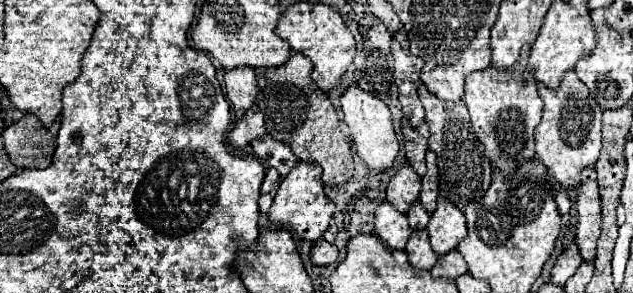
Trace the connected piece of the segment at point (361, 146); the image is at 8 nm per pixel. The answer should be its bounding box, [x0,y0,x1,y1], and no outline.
[341,85,399,173]

